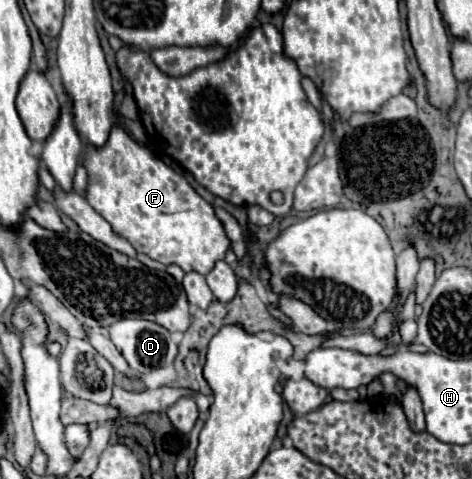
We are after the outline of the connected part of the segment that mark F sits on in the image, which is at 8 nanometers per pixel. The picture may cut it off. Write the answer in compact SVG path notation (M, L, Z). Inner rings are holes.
M120 126L112 128L110 138L104 148L100 150L88 148L84 166L88 168L88 176L90 176L90 184L86 188L88 204L102 218L106 218L118 234L130 240L138 252L148 254L152 260L158 260L166 266L176 264L184 272L198 272L206 276L208 270L212 270L212 266L216 266L218 260L224 260L226 252L232 250L232 242L224 230L224 224L218 220L212 204L208 204L188 184L188 180L182 174L174 172L150 150L140 146L136 140L132 140Z

